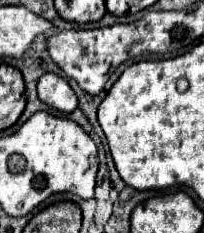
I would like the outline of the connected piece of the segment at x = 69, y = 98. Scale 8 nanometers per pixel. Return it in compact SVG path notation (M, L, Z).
M44 73L38 79L38 97L46 105L62 111L72 113L78 105L78 97L74 89L68 85L68 81L56 73Z

